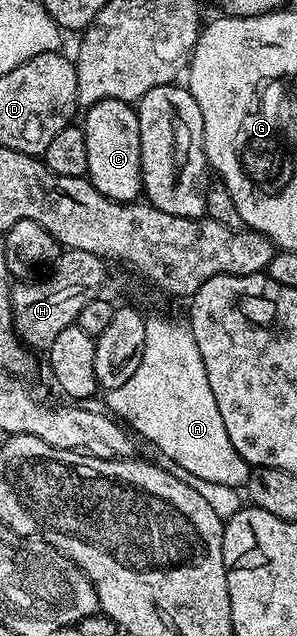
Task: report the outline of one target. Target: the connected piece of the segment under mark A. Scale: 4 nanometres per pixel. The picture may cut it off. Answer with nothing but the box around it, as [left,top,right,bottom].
[106,316,252,489]

